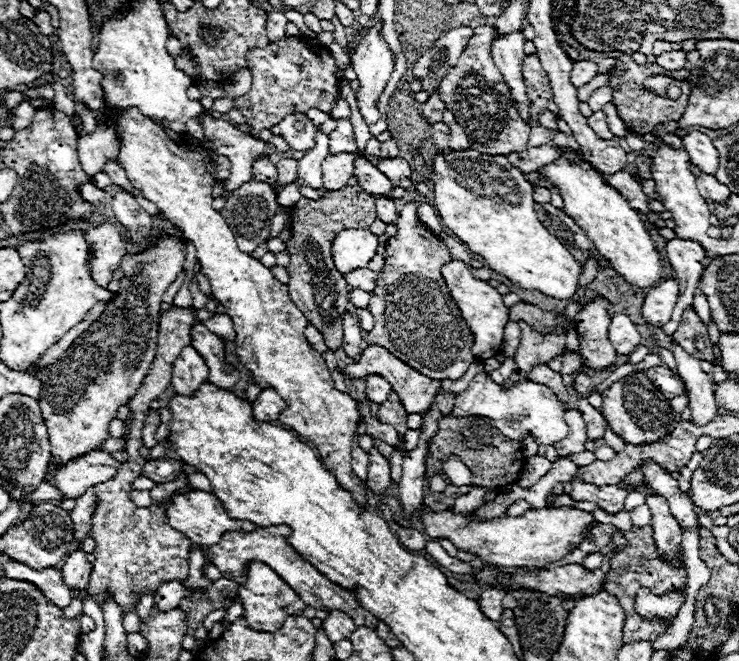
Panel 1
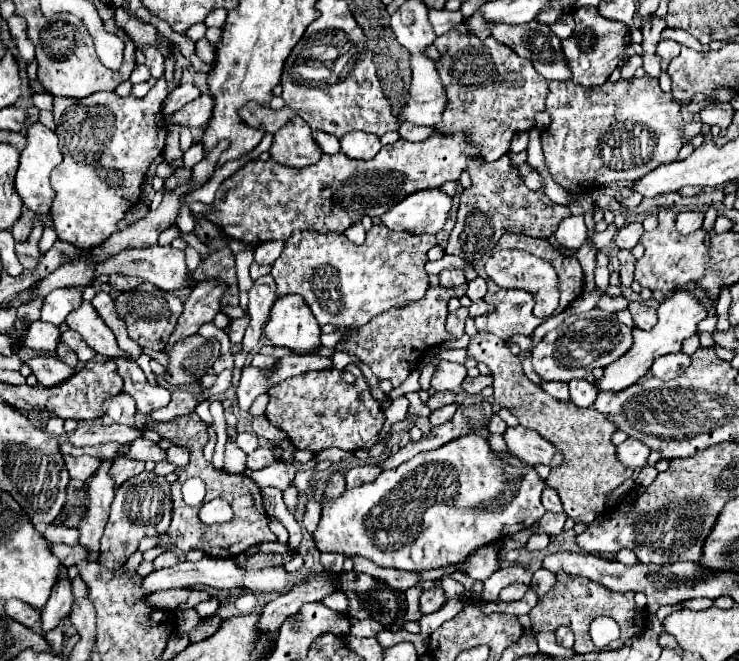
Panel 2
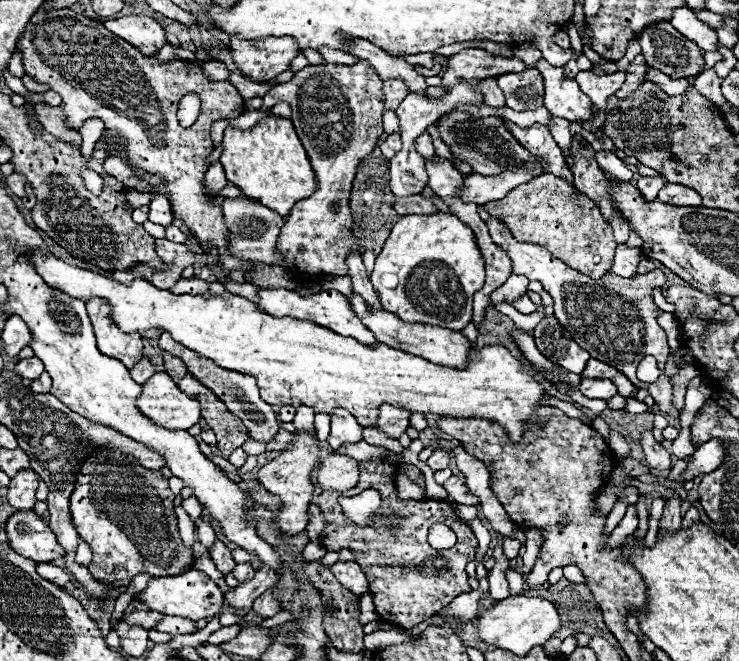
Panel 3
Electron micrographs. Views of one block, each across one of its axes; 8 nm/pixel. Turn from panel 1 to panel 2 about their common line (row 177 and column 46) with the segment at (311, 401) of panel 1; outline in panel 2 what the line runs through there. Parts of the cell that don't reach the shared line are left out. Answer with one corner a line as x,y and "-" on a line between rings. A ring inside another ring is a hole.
42,122
28,124
26,138
28,138
28,146
20,154
20,166
16,174
16,192
20,194
22,202
30,210
34,210
36,214
42,214
42,212
48,212
52,206
54,190
50,186
50,172
62,160
62,154
58,148
58,136
50,128
46,128

